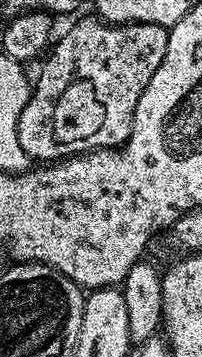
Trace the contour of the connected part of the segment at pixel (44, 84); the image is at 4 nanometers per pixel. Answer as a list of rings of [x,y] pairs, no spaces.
[[[99,17],[91,18],[78,20],[61,39],[59,36],[55,40],[47,56],[48,64],[34,79],[32,95],[20,114],[22,142],[29,153],[45,147],[56,154],[53,156],[64,157],[69,153],[123,147],[130,137],[138,97],[142,97],[146,85],[150,85],[150,77],[154,77],[154,69],[166,57],[169,28],[153,23],[106,23]]]

